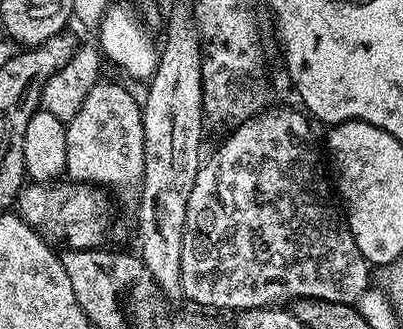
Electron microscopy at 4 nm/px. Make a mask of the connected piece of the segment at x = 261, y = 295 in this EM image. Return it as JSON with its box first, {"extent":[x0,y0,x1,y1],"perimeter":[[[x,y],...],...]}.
{"extent":[180,106,370,313],"perimeter":[[[273,106],[271,109],[265,109],[261,111],[255,119],[248,119],[247,122],[239,124],[239,126],[233,130],[236,132],[234,132],[233,135],[230,136],[229,139],[226,140],[225,143],[222,144],[221,147],[209,157],[209,159],[207,156],[207,158],[201,162],[200,172],[194,181],[194,189],[190,193],[190,201],[186,205],[186,221],[184,222],[184,232],[182,233],[182,281],[180,282],[182,289],[184,290],[183,298],[185,300],[189,299],[189,301],[192,303],[197,303],[197,305],[200,306],[197,308],[208,309],[204,307],[226,307],[232,310],[233,313],[239,313],[242,311],[255,311],[261,307],[273,306],[273,304],[277,302],[275,299],[280,299],[283,297],[284,291],[288,291],[288,295],[290,297],[289,300],[292,301],[297,299],[321,299],[322,301],[338,301],[339,303],[355,304],[357,301],[360,301],[356,299],[362,298],[364,295],[364,290],[366,290],[368,287],[368,271],[370,271],[370,264],[362,257],[362,253],[358,249],[358,245],[352,236],[352,230],[349,229],[347,225],[345,216],[341,214],[341,212],[338,210],[338,207],[338,212],[336,212],[336,207],[334,204],[332,204],[333,192],[330,190],[329,180],[327,183],[327,181],[324,180],[323,173],[320,172],[320,155],[318,152],[316,152],[315,141],[312,140],[313,124],[310,122],[309,116],[300,109],[297,109],[297,111],[291,111],[291,109],[288,107],[274,107],[275,106]]]}

